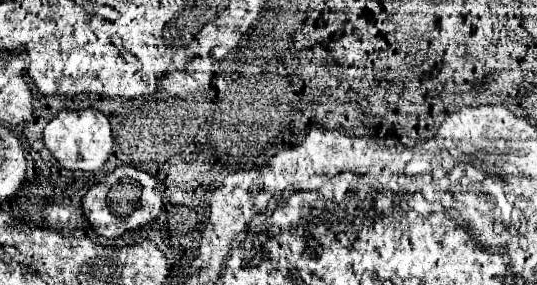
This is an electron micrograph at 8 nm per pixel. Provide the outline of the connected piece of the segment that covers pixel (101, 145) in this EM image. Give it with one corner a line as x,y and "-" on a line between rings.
61,110
45,126
45,146
57,158
57,162
67,170
85,170
97,172
113,152
113,136
109,118
99,110

